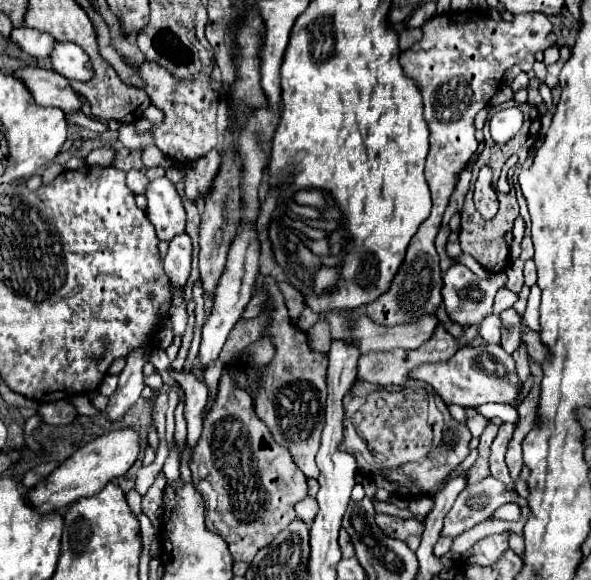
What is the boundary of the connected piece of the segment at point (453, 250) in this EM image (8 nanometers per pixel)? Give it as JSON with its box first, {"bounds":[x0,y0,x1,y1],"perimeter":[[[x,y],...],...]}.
{"bounds":[446,232,462,258],"perimeter":[[[458,232],[450,233],[446,244],[446,252],[450,258],[455,258],[462,253],[462,249],[460,247],[460,243],[458,239],[459,239]]]}

